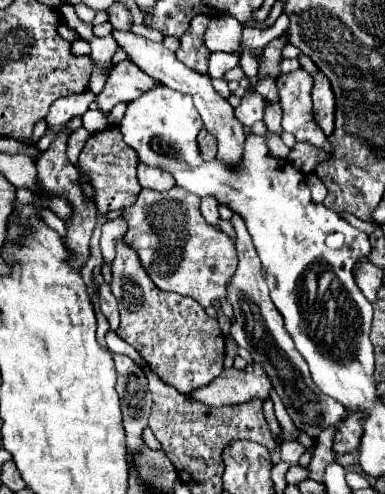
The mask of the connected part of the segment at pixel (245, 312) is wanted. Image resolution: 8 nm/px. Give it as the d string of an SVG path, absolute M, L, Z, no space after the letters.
M233 215L231 223L237 231L235 247L239 253L239 267L227 285L227 301L231 303L231 307L235 311L235 321L233 321L229 333L237 341L239 347L243 347L251 353L255 363L263 365L263 369L267 371L289 417L293 419L293 425L301 433L309 435L311 439L317 439L325 427L331 427L331 425L337 425L339 421L343 421L345 409L341 403L337 403L329 395L321 393L321 389L317 385L313 385L313 381L309 377L309 367L305 365L305 359L297 353L297 349L293 349L293 339L289 337L287 329L283 325L283 317L281 317L281 313L277 313L277 307L273 305L273 301L269 297L269 289L267 289L263 273L261 273L261 261L257 257L257 251L253 249L253 243L245 229L245 223L237 215Z

